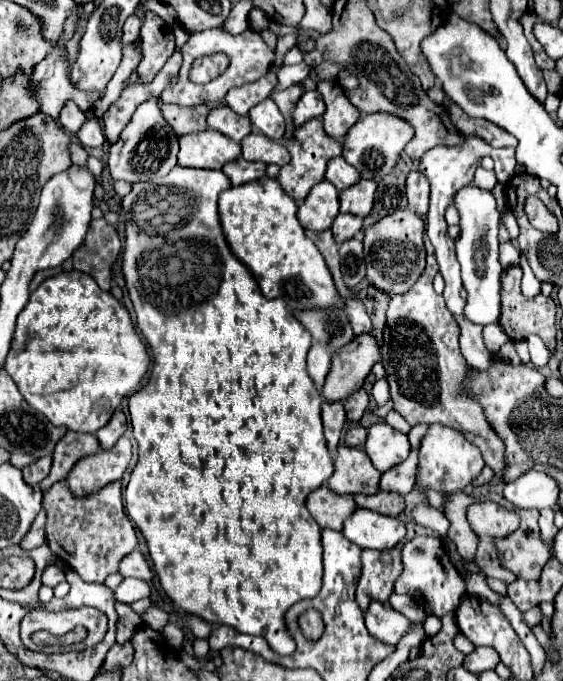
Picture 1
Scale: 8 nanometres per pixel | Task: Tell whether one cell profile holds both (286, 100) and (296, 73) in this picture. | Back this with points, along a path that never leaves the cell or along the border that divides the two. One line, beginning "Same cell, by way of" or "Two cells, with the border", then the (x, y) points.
Two cells, with the border (273, 92), (284, 91), (285, 89), (288, 89), (289, 87), (297, 83), (301, 83)

